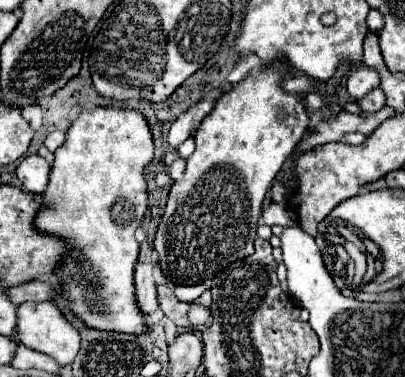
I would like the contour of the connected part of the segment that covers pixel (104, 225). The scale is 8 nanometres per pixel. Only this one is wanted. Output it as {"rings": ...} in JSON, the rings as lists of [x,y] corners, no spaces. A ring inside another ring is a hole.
{"rings":[[[95,107],[79,113],[67,131],[65,145],[55,151],[49,185],[43,193],[43,203],[35,217],[35,227],[39,233],[47,233],[65,241],[67,253],[61,259],[63,263],[53,269],[55,289],[61,297],[67,299],[71,313],[79,317],[89,329],[129,335],[149,333],[149,325],[135,297],[133,267],[139,257],[135,229],[147,211],[147,183],[143,169],[151,163],[153,149],[151,131],[139,111]]]}

